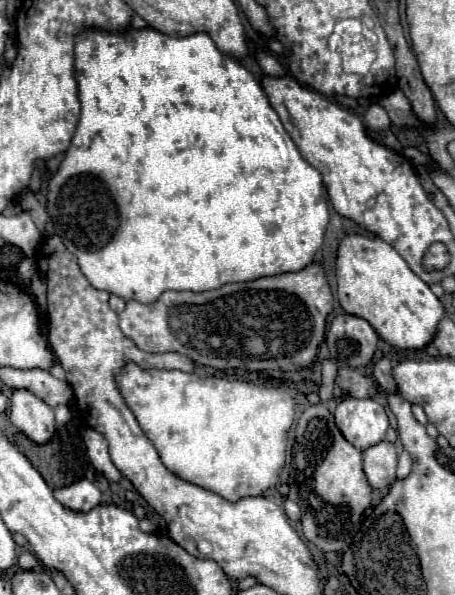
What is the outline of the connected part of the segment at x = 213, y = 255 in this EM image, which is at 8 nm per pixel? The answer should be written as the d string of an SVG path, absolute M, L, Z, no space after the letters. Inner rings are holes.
M130 29L116 35L104 31L80 33L76 37L74 49L74 79L78 83L82 113L72 145L66 151L58 173L48 183L48 213L52 217L56 235L62 239L66 249L76 255L82 273L96 289L108 291L122 299L152 303L170 289L198 293L218 289L226 283L252 281L258 277L300 271L306 265L314 263L328 225L328 203L322 177L298 153L294 141L282 127L278 113L268 103L262 85L238 61L224 57L216 49L210 35L194 33L190 37L172 37L154 29Z

